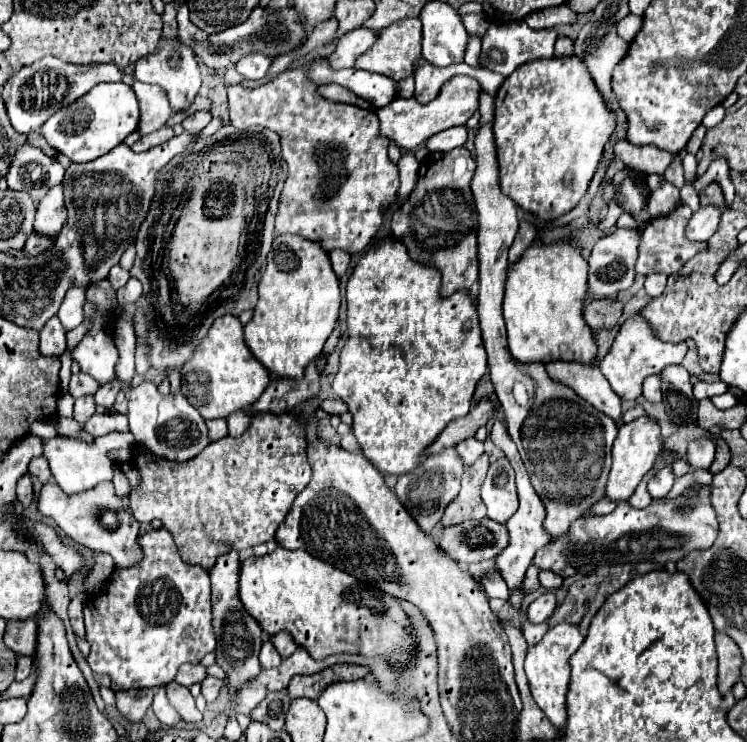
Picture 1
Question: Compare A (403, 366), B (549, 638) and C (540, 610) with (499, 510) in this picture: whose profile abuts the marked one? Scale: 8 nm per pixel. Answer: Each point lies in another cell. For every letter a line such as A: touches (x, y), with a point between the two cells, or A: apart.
A: apart
B: apart
C: apart

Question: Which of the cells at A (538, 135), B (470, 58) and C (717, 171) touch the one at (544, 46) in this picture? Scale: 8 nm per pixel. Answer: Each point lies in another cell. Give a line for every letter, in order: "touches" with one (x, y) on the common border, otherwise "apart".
A: touches (528, 61)
B: touches (480, 51)
C: apart

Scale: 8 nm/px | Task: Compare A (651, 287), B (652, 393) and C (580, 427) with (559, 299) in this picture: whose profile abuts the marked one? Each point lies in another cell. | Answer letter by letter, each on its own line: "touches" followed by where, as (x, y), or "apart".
A: apart
B: apart
C: touches (506, 329)

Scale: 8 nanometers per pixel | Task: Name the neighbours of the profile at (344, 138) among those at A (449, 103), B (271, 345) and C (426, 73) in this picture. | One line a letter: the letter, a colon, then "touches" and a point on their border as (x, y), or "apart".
A: touches (379, 126)
B: touches (306, 237)
C: apart

